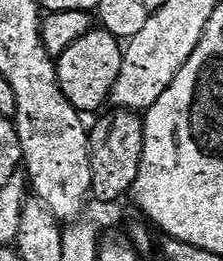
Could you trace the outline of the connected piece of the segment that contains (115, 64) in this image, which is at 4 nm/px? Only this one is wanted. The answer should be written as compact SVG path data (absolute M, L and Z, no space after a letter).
M97 27L87 35L75 39L75 43L71 43L71 47L67 47L67 51L63 51L63 55L56 58L55 64L63 95L67 95L78 113L96 114L102 108L100 105L110 100L115 83L119 79L119 71L123 67L123 45L118 38Z

